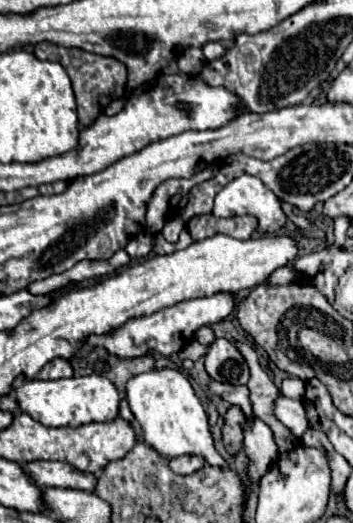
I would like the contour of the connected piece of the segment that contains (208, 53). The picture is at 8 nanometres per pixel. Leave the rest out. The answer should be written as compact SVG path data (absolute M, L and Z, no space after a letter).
M208 42L208 44L202 48L202 52L204 52L206 60L208 60L208 62L212 62L212 60L222 58L222 56L226 54L226 48L222 46L222 42Z

